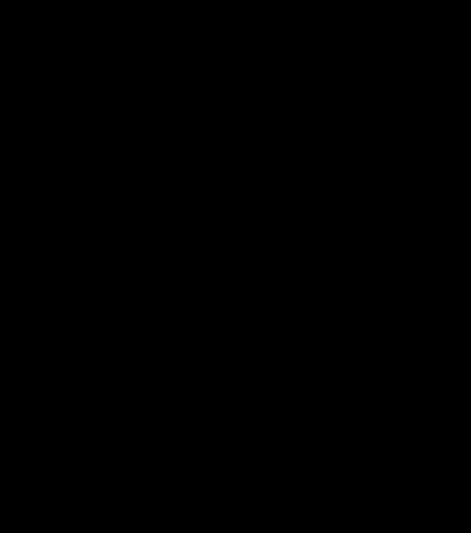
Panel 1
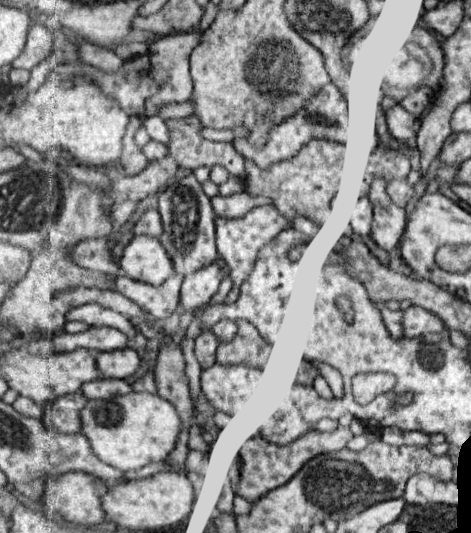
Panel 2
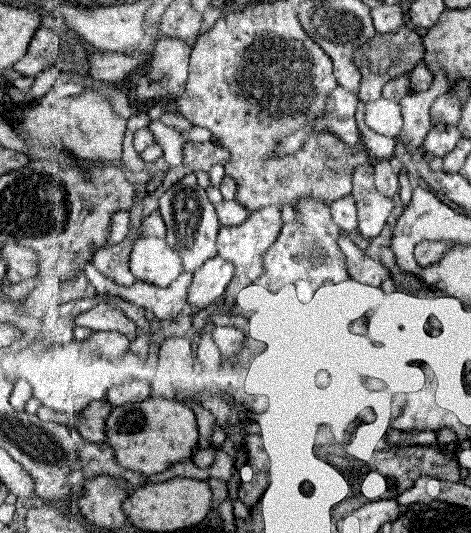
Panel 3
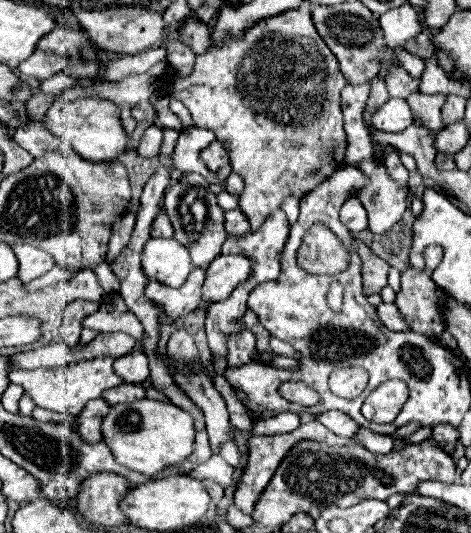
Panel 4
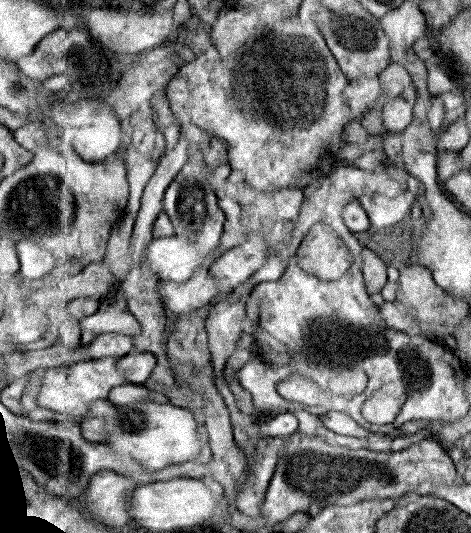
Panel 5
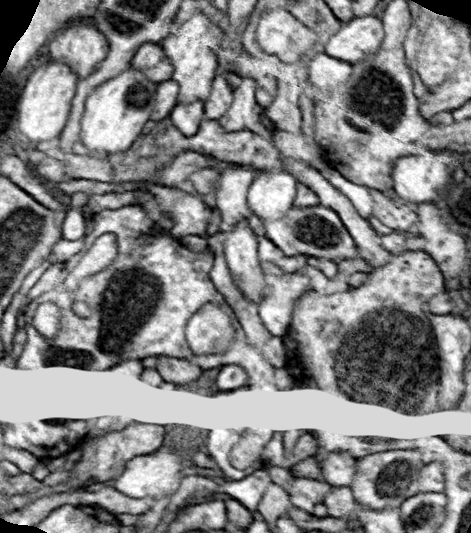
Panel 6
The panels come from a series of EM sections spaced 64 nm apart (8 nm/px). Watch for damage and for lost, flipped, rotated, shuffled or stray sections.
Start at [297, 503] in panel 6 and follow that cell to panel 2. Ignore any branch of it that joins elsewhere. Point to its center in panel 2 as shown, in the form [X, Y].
[402, 124]

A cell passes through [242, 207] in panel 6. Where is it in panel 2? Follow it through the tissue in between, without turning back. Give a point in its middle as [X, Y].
[160, 301]

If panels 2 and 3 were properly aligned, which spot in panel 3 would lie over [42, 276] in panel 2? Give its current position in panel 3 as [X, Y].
[51, 281]

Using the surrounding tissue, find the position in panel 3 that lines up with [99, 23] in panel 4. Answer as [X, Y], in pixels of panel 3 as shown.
[92, 22]

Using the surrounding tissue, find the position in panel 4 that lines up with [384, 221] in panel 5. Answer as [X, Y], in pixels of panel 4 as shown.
[384, 221]

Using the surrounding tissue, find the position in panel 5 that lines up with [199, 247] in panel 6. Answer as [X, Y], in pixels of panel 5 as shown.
[255, 301]

